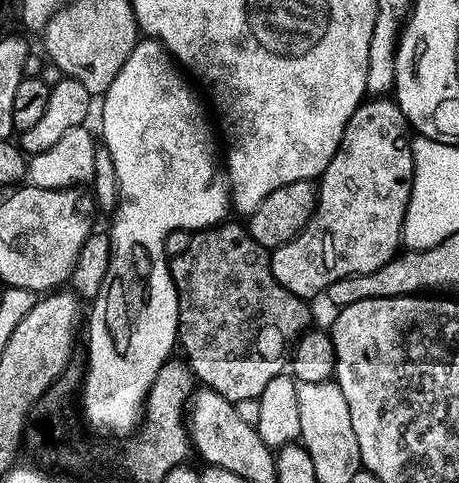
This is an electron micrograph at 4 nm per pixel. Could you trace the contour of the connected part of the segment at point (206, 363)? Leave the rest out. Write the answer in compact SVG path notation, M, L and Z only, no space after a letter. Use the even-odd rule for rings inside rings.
M226 220L215 226L206 226L198 229L192 235L190 243L184 251L171 258L169 271L173 274L173 283L177 289L177 299L179 300L179 325L177 332L179 335L180 349L185 349L184 359L187 361L189 368L195 371L196 377L201 378L206 387L215 392L219 392L219 396L223 396L228 402L237 403L241 400L251 400L252 398L260 398L263 388L267 388L267 384L271 384L271 380L275 380L280 376L287 366L287 355L290 353L291 347L296 343L297 339L305 333L309 322L309 306L310 303L306 299L295 296L291 292L287 292L287 288L283 288L283 284L279 284L273 275L273 269L269 263L270 251L264 250L249 235L248 229L244 225L241 226L232 220Z

